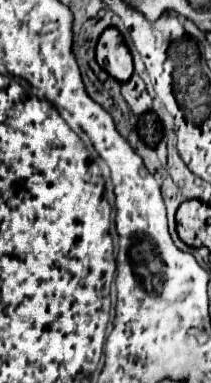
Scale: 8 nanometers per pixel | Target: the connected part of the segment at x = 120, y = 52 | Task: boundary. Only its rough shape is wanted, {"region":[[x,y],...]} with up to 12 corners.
{"region":[[117,28],[97,42],[97,64],[117,82],[133,74],[133,60]]}

